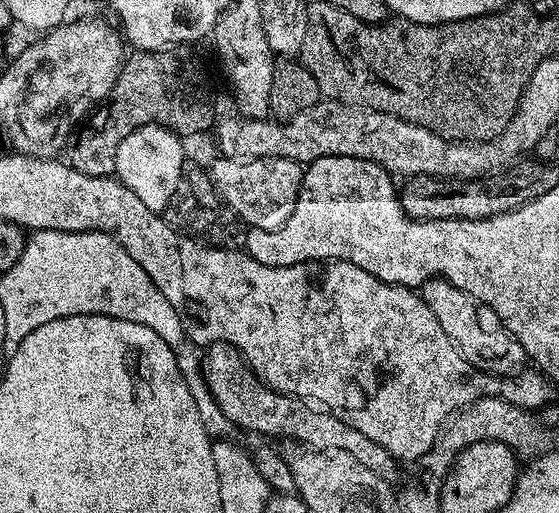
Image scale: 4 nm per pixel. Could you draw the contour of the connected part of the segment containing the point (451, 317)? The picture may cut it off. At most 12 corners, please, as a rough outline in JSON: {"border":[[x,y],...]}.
{"border":[[447,279],[420,289],[448,341],[485,375],[527,370],[524,345]]}

